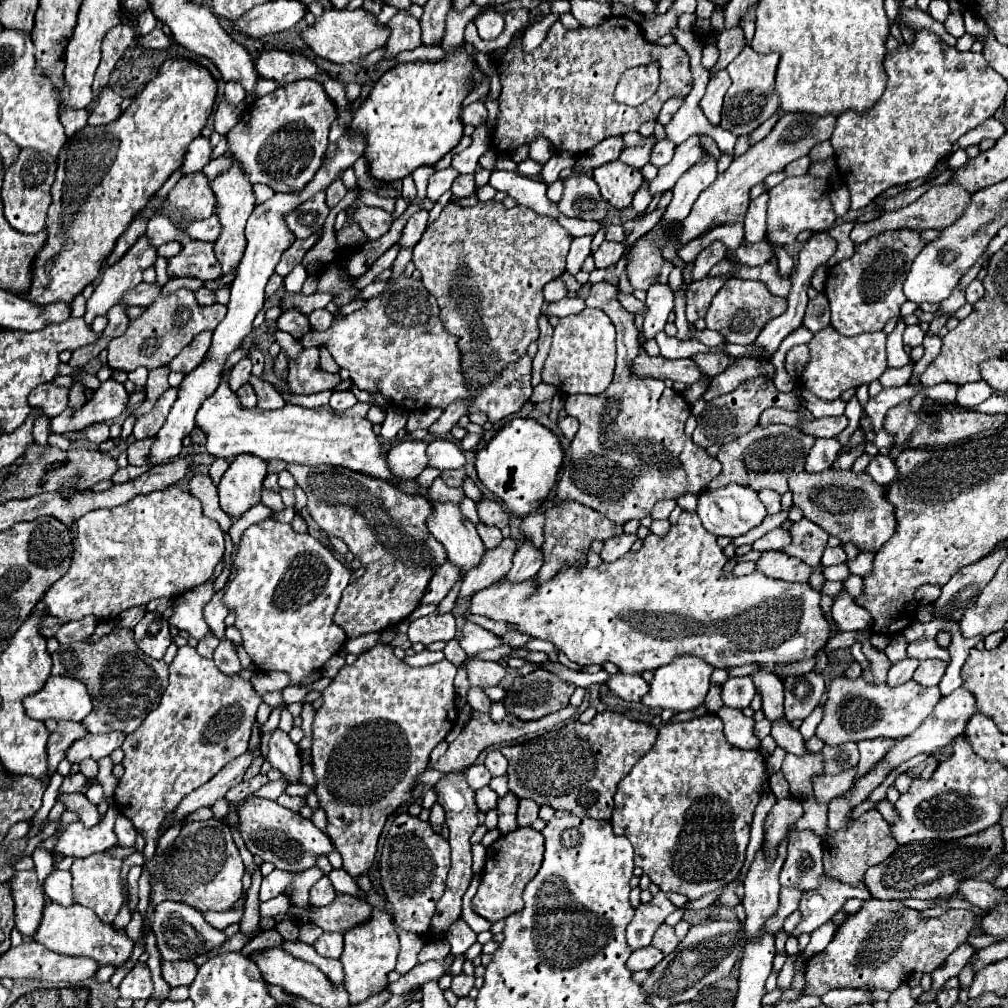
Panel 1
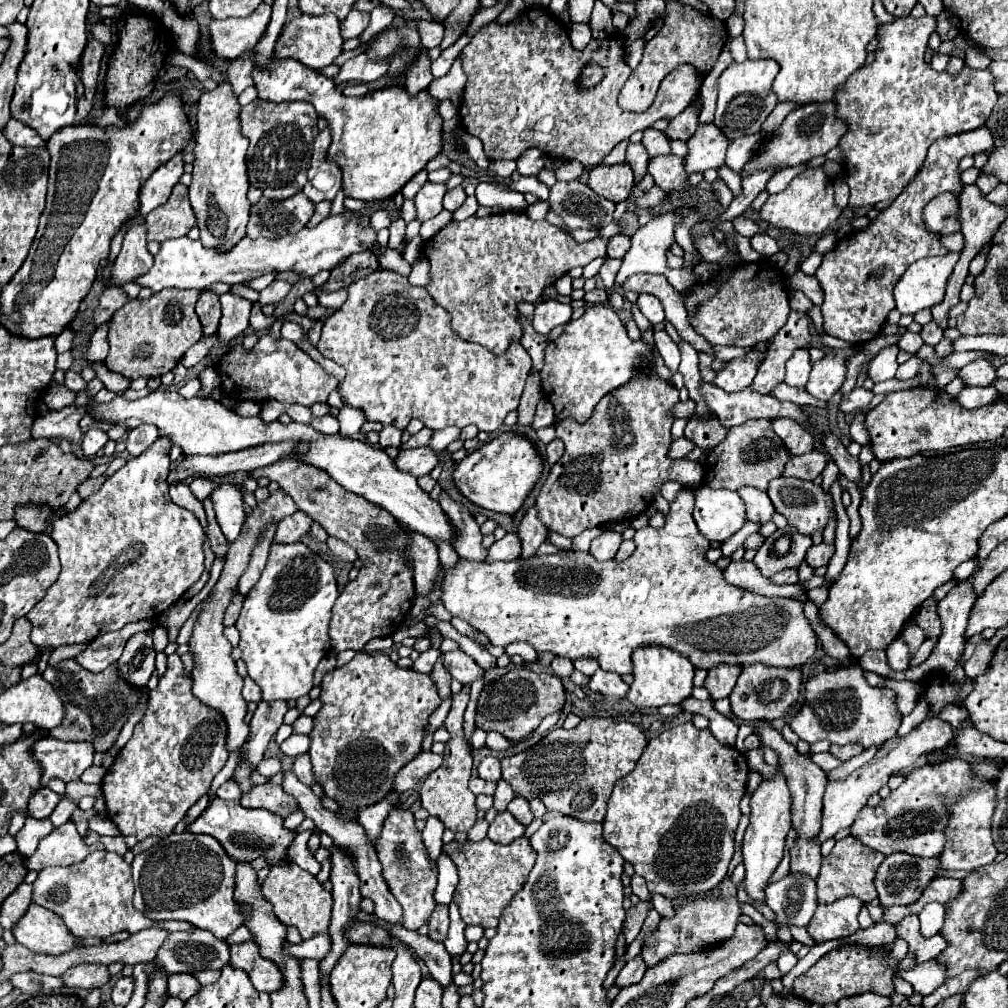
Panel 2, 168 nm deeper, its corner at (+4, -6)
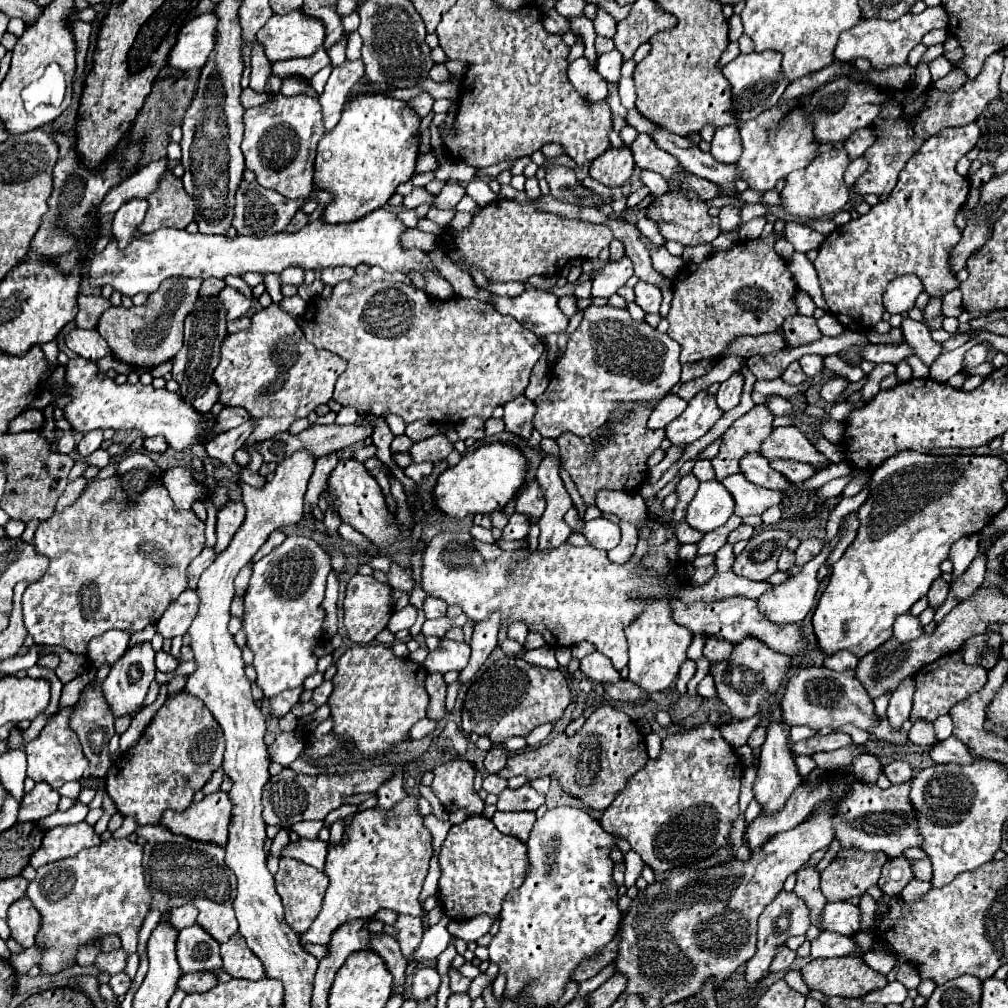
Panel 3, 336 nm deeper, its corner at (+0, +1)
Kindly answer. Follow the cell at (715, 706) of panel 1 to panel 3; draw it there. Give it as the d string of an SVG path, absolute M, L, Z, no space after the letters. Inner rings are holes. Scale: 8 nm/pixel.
M708 674L700 684L698 684L698 692L700 692L700 696L704 696L704 698L712 698L712 696L716 696L716 686L714 686L714 678Z

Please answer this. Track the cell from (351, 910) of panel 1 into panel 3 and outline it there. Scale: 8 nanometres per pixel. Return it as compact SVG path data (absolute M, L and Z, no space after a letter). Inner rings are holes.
M386 932L382 934L370 934L370 948L386 958L388 968L394 974L394 992L404 992L404 970L406 962L402 962L402 954L398 950L398 940Z

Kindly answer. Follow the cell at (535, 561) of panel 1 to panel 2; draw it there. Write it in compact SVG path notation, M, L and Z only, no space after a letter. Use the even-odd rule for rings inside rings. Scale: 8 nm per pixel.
M530 507L526 511L526 515L520 519L518 523L518 535L522 541L522 557L532 557L534 551L546 541L548 529L546 525L542 525L542 521L538 521L538 509Z

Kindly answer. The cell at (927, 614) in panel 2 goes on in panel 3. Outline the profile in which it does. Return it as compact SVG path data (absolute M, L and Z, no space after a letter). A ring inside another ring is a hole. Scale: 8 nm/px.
M938 578L932 584L932 588L928 590L928 604L930 604L930 608L934 608L934 610L940 608L944 604L946 596L948 596L948 590L950 590L950 586L942 578Z

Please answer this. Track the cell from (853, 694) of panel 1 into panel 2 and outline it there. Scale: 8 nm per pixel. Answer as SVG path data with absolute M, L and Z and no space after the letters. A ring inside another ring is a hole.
M854 663L810 677L804 689L804 703L788 725L806 743L828 739L836 745L856 743L862 747L872 747L884 745L888 739L896 737L900 719L902 715L896 707L894 691L870 687L864 679L864 669Z

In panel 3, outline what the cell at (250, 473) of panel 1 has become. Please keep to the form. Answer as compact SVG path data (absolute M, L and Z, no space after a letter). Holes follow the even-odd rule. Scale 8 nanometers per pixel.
M228 502L218 510L218 524L216 524L216 552L220 554L224 548L228 548L232 536L244 522L244 502Z

